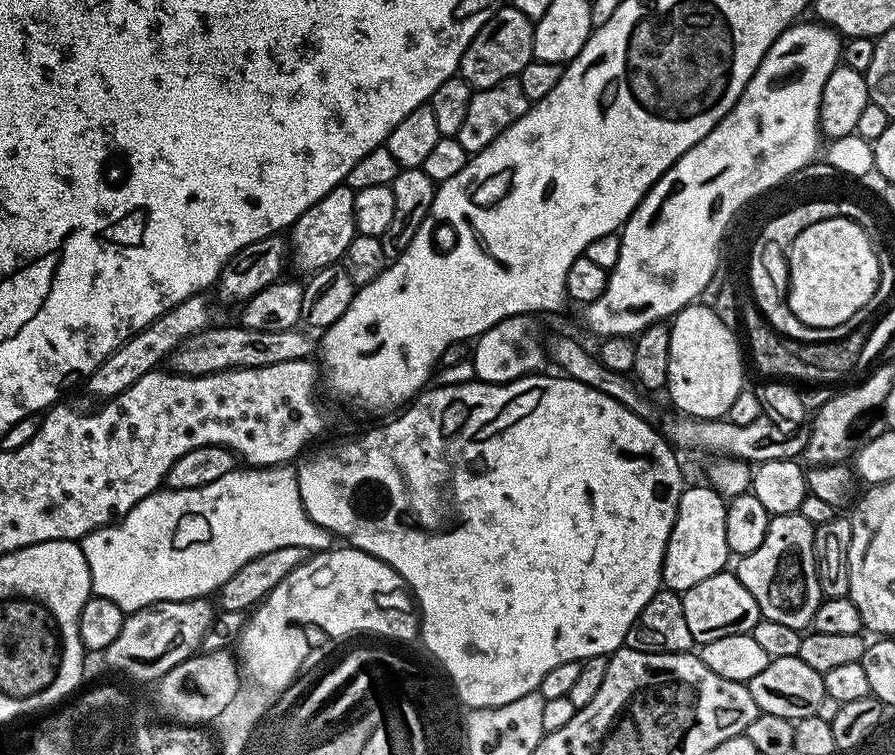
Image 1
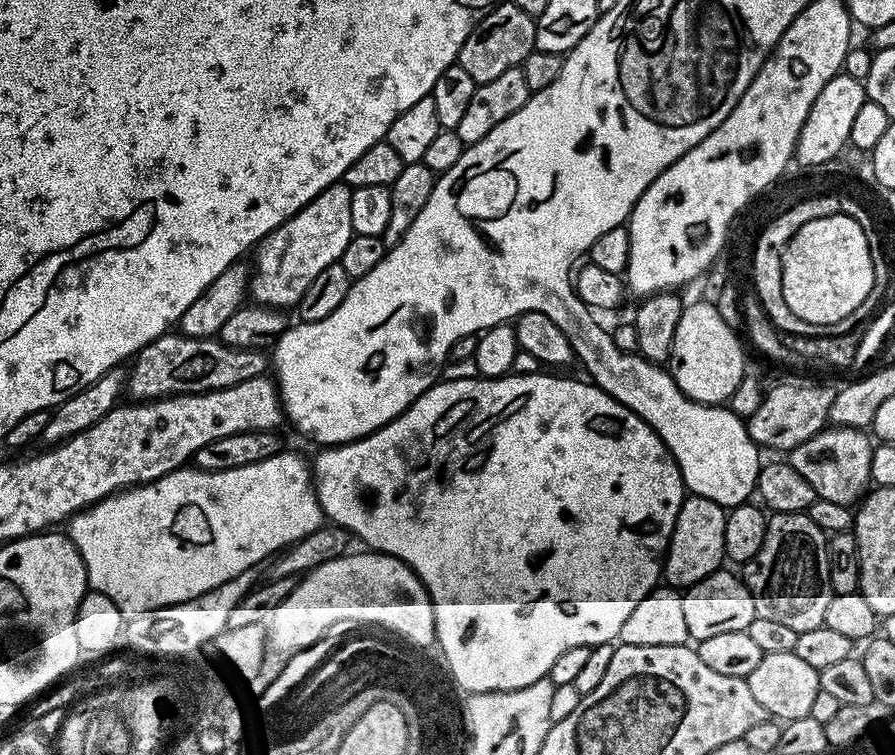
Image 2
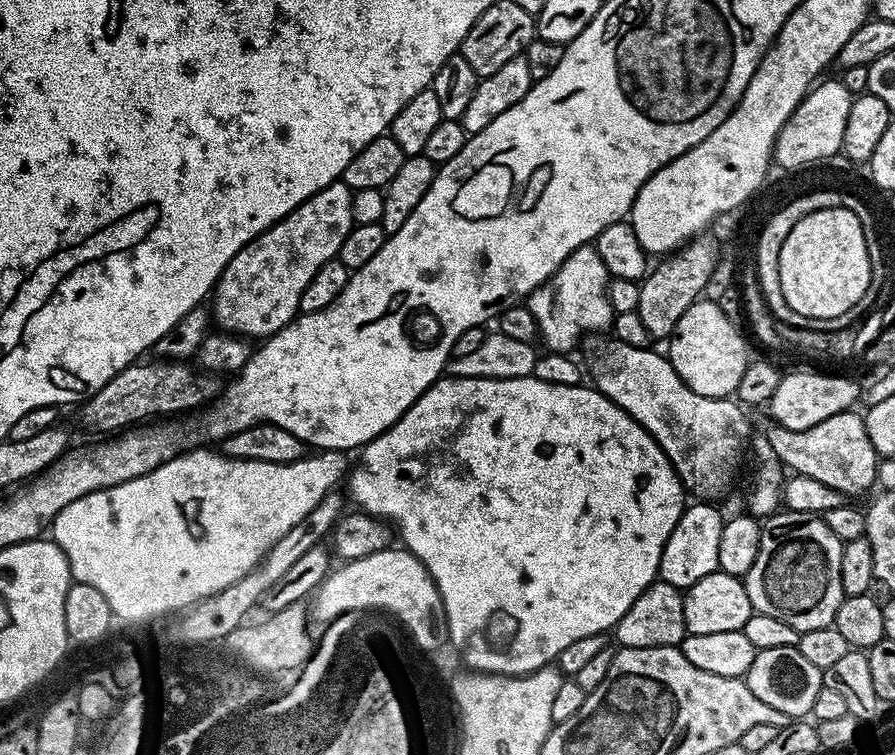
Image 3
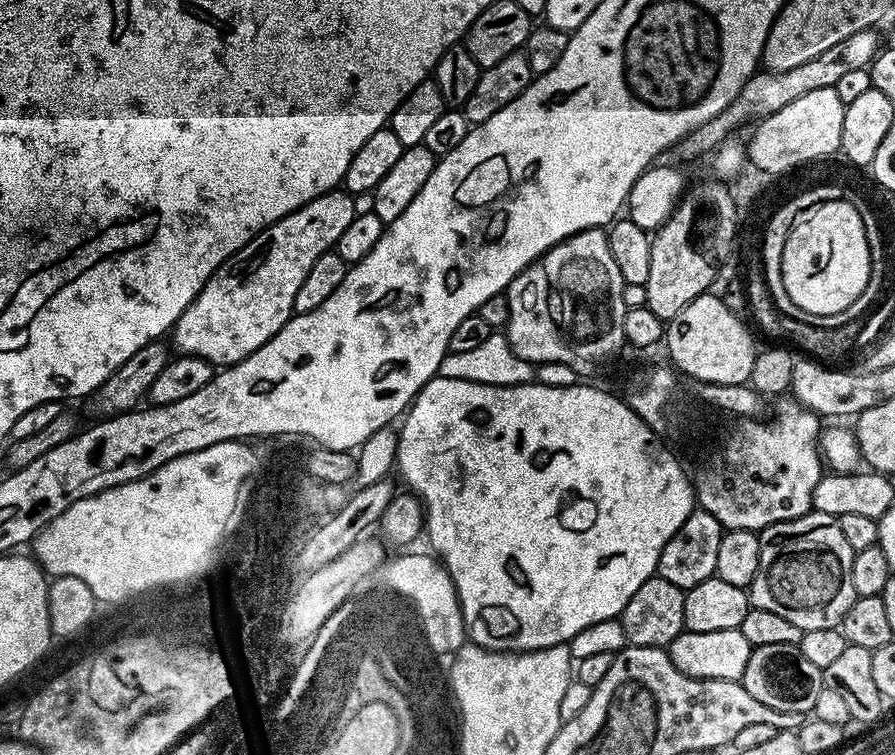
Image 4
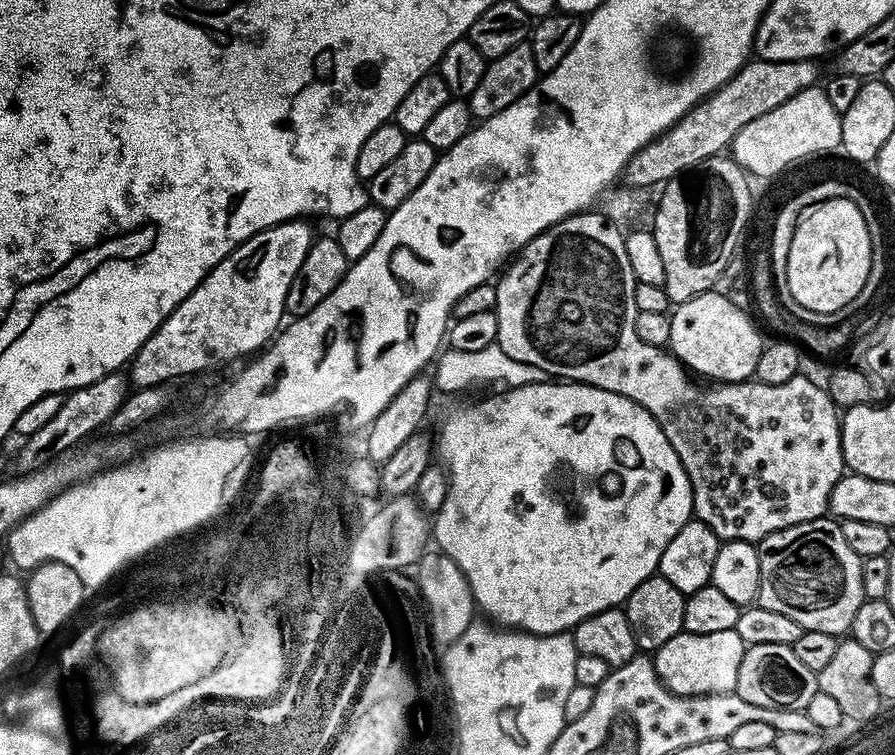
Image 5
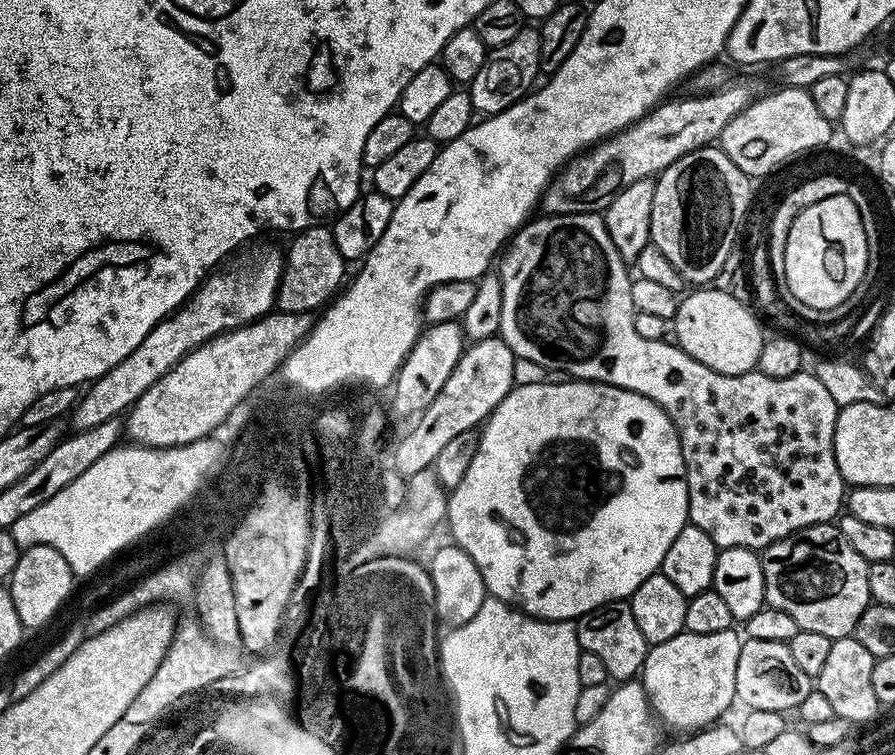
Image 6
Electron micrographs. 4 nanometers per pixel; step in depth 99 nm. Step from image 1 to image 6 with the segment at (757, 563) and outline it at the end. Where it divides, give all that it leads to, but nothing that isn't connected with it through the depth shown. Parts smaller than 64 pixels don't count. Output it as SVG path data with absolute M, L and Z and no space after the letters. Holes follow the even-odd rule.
M835 523L798 530L766 546L759 557L767 607L786 610L800 630L826 634L832 641L855 633L858 618L870 603L870 586L866 582L869 563L842 538Z

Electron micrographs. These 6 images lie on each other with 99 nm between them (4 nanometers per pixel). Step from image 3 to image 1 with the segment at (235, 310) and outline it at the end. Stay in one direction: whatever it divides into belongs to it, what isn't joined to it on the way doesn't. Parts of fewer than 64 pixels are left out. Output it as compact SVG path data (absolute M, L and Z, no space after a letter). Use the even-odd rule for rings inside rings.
M346 184L336 185L314 206L307 208L290 229L290 260L303 274L337 263L358 234L354 216L354 193Z

